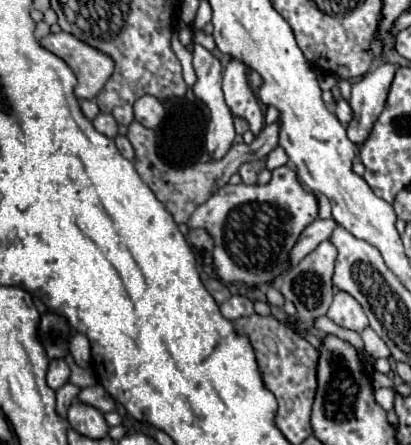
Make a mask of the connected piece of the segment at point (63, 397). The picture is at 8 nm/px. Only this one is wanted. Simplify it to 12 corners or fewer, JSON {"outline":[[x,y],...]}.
{"outline":[[66,383],[56,391],[56,411],[66,417],[80,387]]}

